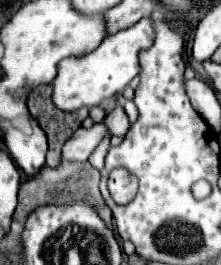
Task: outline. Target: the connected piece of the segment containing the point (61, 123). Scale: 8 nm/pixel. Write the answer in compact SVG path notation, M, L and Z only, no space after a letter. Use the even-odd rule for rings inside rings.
M52 84L38 86L28 94L28 110L30 116L40 124L40 128L48 134L48 166L56 168L62 162L62 146L72 136L72 132L82 126L84 118L88 118L88 108L80 108L74 112L60 112L52 104Z

